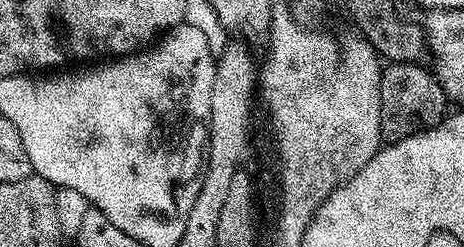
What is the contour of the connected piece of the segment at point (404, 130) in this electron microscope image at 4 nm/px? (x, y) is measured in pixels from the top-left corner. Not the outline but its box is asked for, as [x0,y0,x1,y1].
[380,63,448,142]

